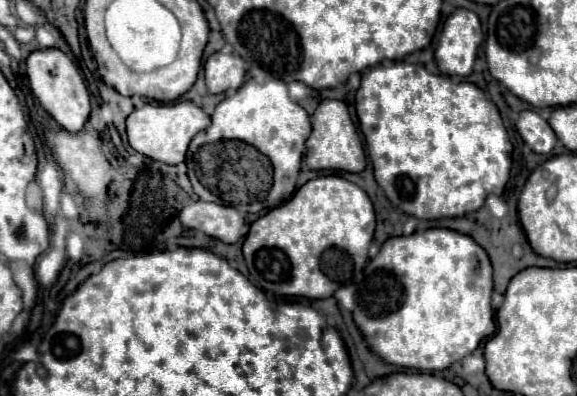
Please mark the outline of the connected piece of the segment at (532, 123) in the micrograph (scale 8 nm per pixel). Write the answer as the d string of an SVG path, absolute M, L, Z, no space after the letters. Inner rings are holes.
M525 110L519 114L517 132L521 138L539 154L549 154L557 142L557 136L547 120L543 120L537 112Z

